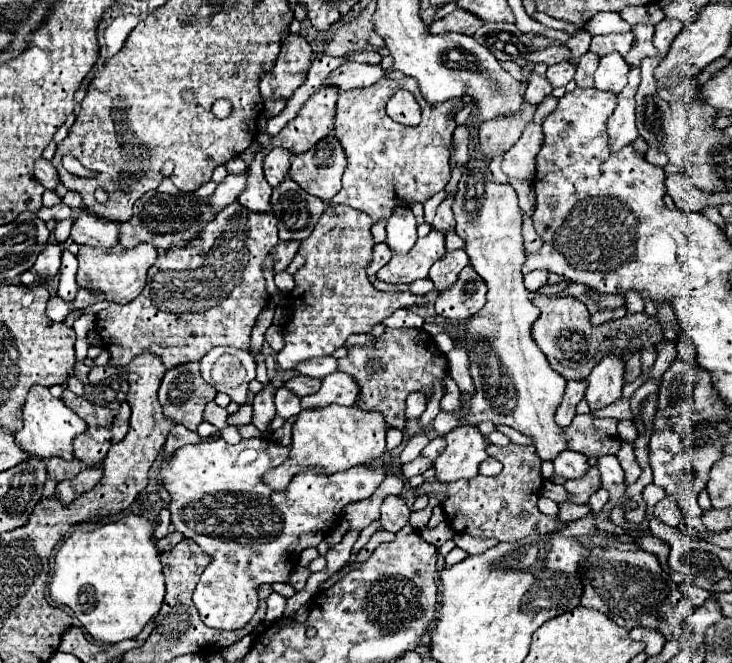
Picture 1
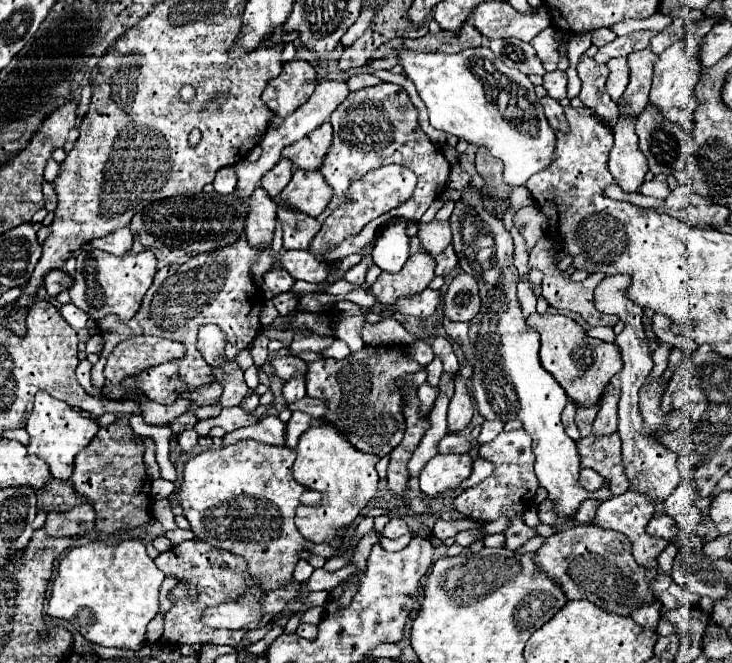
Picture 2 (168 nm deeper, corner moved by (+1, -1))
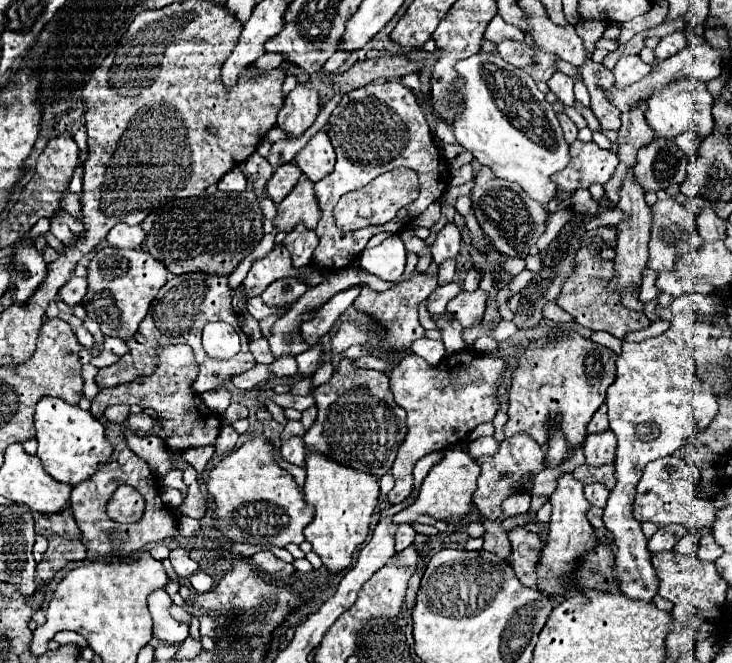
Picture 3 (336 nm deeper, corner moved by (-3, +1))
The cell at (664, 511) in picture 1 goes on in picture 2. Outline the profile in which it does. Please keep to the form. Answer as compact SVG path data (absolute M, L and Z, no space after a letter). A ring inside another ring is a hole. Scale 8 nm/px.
M659 515L659 517L653 517L647 525L647 533L651 537L659 537L659 539L665 539L665 541L671 541L675 539L677 535L677 523L673 523L673 517L669 515Z

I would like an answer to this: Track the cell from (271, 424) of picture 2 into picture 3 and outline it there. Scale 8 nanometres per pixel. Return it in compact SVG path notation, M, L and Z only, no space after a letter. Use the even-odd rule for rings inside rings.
M291 435L291 437L283 439L281 455L285 461L303 467L305 465L305 443L303 443L303 439L299 435Z

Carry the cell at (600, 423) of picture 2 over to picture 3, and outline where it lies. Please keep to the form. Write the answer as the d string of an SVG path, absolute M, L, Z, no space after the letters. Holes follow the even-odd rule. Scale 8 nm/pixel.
M609 429L599 433L589 433L583 443L587 463L593 463L593 465L605 465L613 461L615 447L617 447L617 437Z

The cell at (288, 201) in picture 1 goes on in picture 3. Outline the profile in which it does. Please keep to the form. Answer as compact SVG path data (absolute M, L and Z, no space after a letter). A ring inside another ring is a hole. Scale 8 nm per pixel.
M303 223L295 225L287 233L287 237L283 239L283 245L289 249L289 253L293 257L293 265L297 265L297 267L305 265L311 259L317 243L319 243L317 233L311 231L311 229L307 229Z

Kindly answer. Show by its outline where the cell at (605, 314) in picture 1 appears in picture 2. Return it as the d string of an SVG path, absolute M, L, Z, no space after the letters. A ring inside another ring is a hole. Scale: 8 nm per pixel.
M591 327L587 331L587 335L599 339L599 341L605 341L605 343L613 343L615 341L615 333L613 333L611 327Z

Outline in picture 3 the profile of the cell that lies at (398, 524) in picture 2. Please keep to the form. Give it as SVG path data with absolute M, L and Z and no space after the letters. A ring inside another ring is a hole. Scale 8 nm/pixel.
M399 525L397 533L395 533L395 549L403 551L405 547L409 547L415 539L415 529L411 525Z

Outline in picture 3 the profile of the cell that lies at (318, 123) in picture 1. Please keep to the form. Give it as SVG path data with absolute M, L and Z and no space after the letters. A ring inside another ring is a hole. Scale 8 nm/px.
M319 131L297 155L295 155L295 163L299 165L299 169L311 179L311 181L319 181L321 177L325 177L327 173L331 173L333 165L335 165L335 149L331 145L331 139L327 135L327 131Z

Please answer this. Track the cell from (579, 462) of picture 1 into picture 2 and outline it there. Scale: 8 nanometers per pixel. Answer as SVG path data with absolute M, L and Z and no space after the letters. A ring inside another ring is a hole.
M581 469L581 479L579 481L581 481L583 489L587 489L587 491L597 491L605 483L605 479L601 475L597 475L593 469Z

